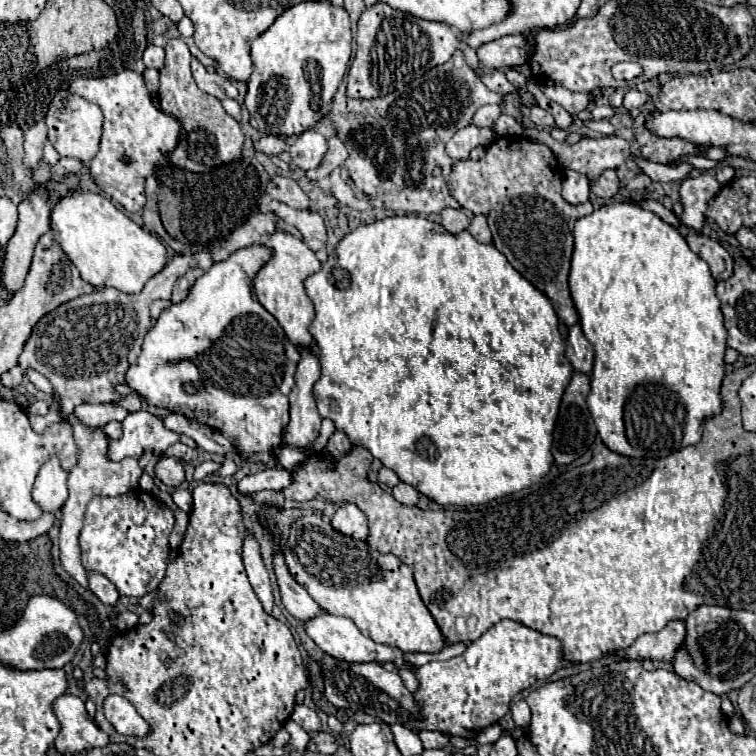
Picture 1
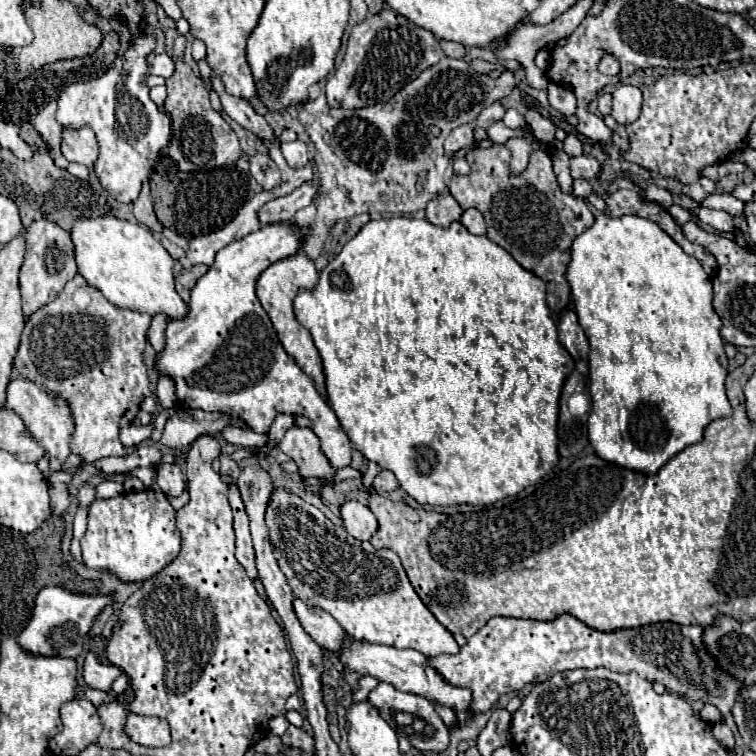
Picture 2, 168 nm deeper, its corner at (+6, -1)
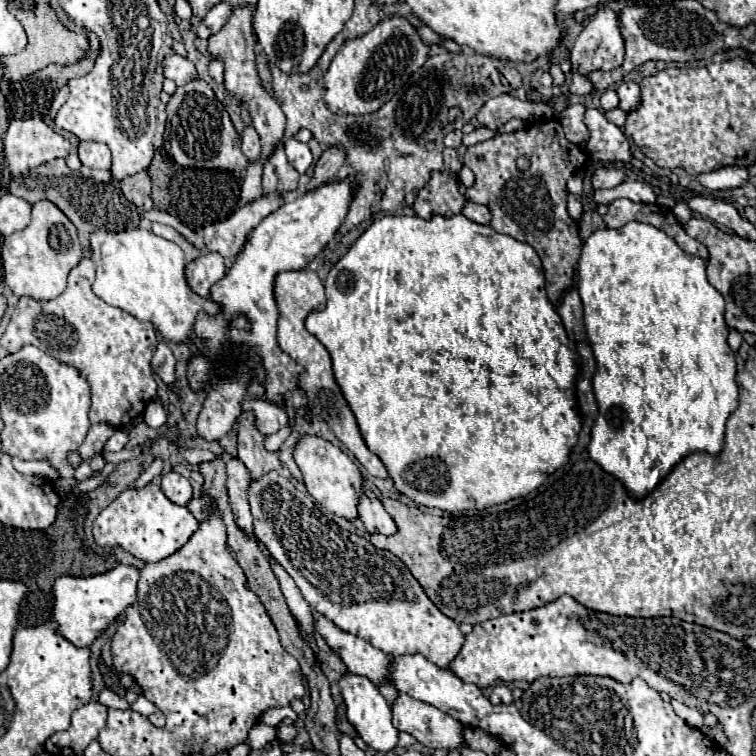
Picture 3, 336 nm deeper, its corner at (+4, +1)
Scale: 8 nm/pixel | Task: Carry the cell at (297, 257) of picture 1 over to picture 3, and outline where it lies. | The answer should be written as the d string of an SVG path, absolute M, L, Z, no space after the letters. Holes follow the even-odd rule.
M291 270L291 272L281 272L275 276L275 284L273 284L273 294L277 300L277 308L279 308L279 320L277 320L277 340L279 346L285 354L289 354L297 364L301 364L305 368L305 376L301 386L307 390L307 396L311 400L311 408L313 412L325 420L329 424L329 428L335 432L335 436L355 454L355 458L363 464L363 468L377 478L389 478L387 468L381 464L381 460L369 452L369 448L365 446L355 416L349 410L335 378L333 378L333 368L331 368L331 358L329 352L325 350L325 346L305 330L303 320L309 312L325 306L325 292L323 292L323 282L319 280L319 276L313 270Z

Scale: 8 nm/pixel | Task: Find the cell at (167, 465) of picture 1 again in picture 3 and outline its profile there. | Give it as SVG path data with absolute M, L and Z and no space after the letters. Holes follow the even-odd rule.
M173 470L167 472L167 474L163 474L161 490L165 492L165 496L171 502L175 502L179 506L185 506L191 500L191 496L193 496L193 490L191 490L189 480L185 476L181 476L179 472L173 472Z

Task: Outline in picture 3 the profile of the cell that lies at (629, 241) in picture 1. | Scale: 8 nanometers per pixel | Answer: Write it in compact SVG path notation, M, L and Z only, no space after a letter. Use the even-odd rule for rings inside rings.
M627 222L621 228L599 228L595 230L583 244L581 258L579 258L579 272L577 272L577 290L583 300L585 310L585 331L589 344L597 360L597 372L593 376L593 392L597 400L599 414L591 428L591 444L589 456L595 460L605 472L619 478L631 496L643 498L647 496L669 472L671 468L681 462L691 452L709 452L719 454L723 448L725 438L725 422L737 410L737 384L735 384L735 352L727 346L727 326L723 320L725 302L721 294L707 282L705 262L699 256L691 256L683 252L677 242L667 236L663 230L645 224L645 222Z

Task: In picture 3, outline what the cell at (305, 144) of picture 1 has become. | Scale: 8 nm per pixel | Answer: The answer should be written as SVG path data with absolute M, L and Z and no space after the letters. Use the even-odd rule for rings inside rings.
M295 138L285 140L285 154L287 154L291 166L293 166L299 174L303 174L303 172L311 166L311 162L313 162L313 156L311 156L309 146L303 144L303 142L299 142L299 140L295 140Z

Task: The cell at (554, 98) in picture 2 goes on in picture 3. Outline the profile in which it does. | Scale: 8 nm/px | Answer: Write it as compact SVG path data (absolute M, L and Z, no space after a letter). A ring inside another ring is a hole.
M571 104L561 112L561 126L565 132L565 138L569 142L585 142L589 140L589 130L583 124L583 112L585 106L583 104Z

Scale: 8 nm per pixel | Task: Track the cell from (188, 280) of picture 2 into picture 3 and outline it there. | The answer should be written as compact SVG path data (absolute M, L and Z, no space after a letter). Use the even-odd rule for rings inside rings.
M209 252L197 260L191 260L187 262L185 266L185 278L187 278L187 284L189 288L207 298L209 296L209 288L211 284L215 284L217 280L221 280L225 276L225 262L219 254L215 252Z

